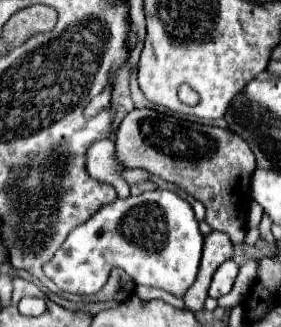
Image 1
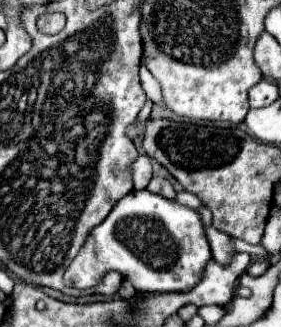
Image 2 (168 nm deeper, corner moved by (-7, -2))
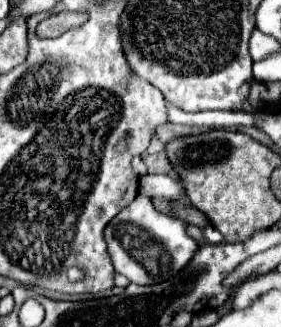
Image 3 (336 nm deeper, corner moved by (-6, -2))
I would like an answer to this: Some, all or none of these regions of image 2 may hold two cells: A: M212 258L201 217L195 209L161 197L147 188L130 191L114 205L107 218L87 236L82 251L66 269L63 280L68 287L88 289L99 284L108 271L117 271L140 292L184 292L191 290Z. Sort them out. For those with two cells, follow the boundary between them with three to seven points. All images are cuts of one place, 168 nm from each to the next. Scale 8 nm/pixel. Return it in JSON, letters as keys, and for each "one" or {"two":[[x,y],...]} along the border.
{"A":"one"}

